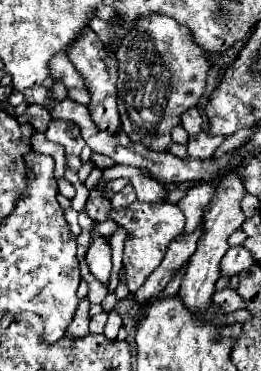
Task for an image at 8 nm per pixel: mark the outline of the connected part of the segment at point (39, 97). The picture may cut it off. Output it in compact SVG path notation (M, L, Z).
M34 87L34 89L26 89L24 91L24 99L26 99L26 103L44 103L46 101L46 97L48 97L48 89L44 89L44 87Z

